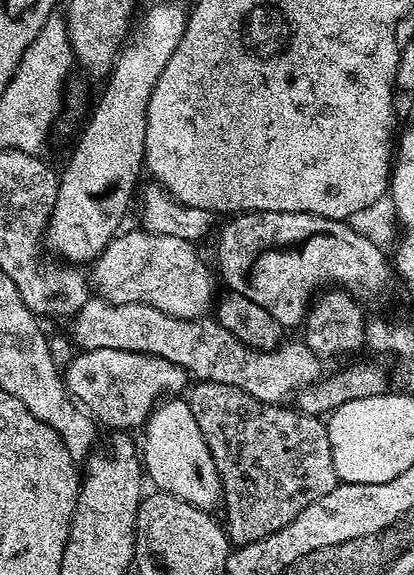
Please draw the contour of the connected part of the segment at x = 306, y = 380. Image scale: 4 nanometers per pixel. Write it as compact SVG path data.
M92 297L72 316L69 323L69 334L75 344L83 351L124 349L128 353L155 355L164 361L170 361L172 365L180 365L195 380L207 379L224 385L236 385L236 389L244 389L244 393L248 393L265 403L285 404L289 400L286 398L290 394L291 398L302 388L309 387L322 379L324 375L324 371L322 371L323 360L318 358L318 355L308 347L305 341L298 341L298 343L283 341L270 351L257 351L255 347L244 345L244 341L232 337L232 333L228 333L228 329L221 327L213 318L181 319L160 313L160 309L152 309L152 305L140 305L139 303L120 305Z

